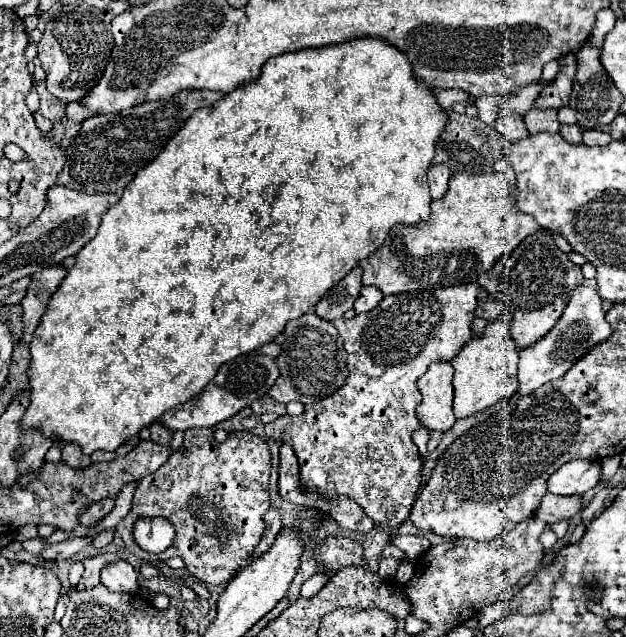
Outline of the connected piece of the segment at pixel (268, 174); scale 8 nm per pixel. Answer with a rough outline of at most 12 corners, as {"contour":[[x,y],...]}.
{"contour":[[377,38],[279,54],[125,186],[21,426],[115,452],[429,220]]}

